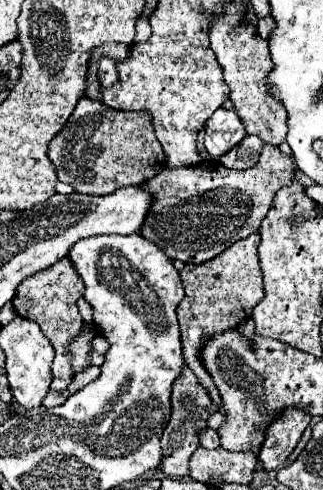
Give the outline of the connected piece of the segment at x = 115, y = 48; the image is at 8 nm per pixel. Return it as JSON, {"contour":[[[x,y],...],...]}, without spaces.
{"contour":[[[105,44],[105,46],[99,46],[93,50],[93,56],[91,56],[91,66],[89,66],[89,78],[91,82],[97,78],[97,66],[101,62],[101,58],[111,58],[115,62],[125,62],[125,58],[129,58],[129,46],[123,46],[123,44]]]}

